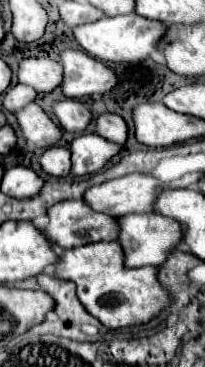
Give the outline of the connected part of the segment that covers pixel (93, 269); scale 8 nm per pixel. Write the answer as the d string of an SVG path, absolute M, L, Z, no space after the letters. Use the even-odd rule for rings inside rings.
M119 241L89 243L83 247L67 249L59 255L59 261L55 265L55 275L59 279L73 281L77 285L77 297L83 307L109 329L149 323L165 307L171 305L171 295L159 283L157 273L159 267L125 267L123 251L119 251Z

